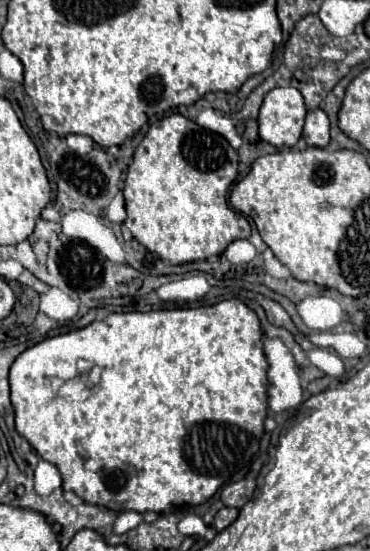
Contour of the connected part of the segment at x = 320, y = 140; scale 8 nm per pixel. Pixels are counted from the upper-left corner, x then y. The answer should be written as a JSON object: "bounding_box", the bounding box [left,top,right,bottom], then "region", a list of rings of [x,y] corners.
{"bounding_box":[304,110,330,146],"region":[[[310,110],[304,124],[304,140],[308,146],[328,146],[330,142],[330,120],[324,110]]]}

